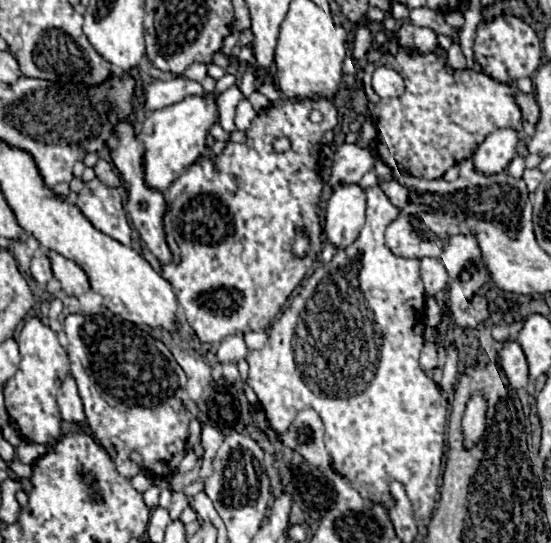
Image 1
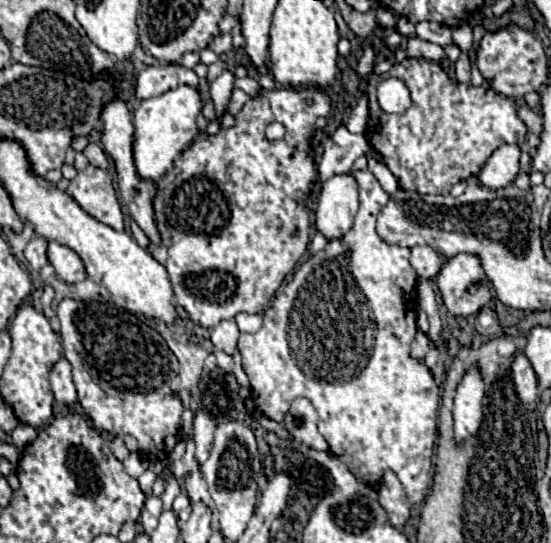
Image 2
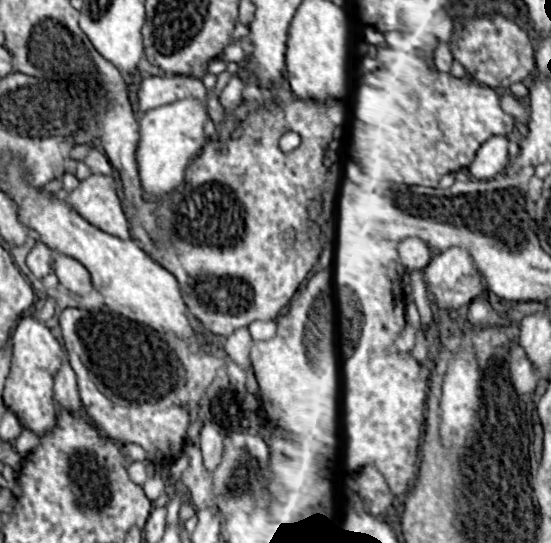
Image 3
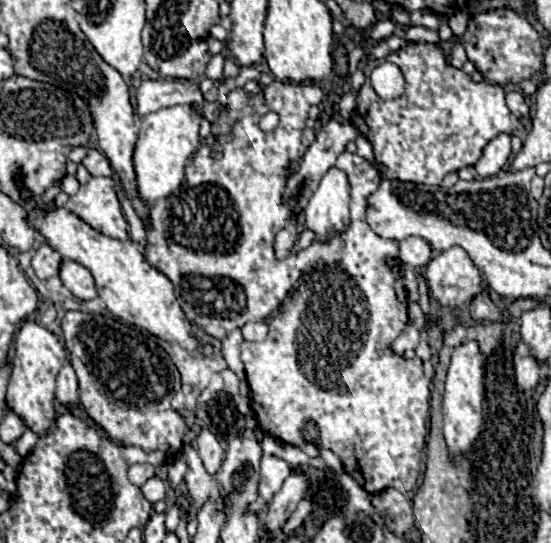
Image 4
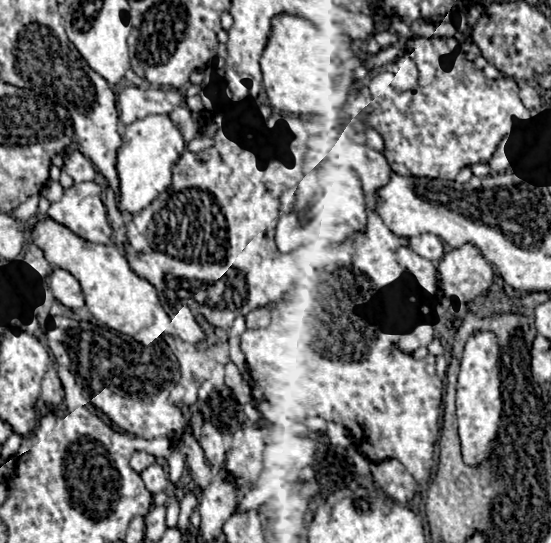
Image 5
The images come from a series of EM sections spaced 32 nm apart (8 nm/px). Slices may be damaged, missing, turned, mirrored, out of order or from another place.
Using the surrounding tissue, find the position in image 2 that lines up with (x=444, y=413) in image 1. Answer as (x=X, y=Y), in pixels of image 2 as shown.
(x=438, y=399)

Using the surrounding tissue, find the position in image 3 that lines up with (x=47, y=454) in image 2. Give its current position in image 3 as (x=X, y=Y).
(x=52, y=463)

